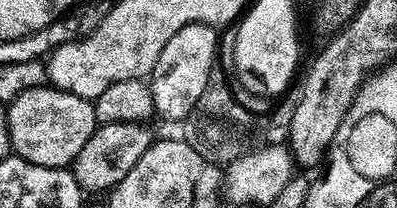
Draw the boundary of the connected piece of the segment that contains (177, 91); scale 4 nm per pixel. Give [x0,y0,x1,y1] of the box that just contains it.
[148,22,219,124]

